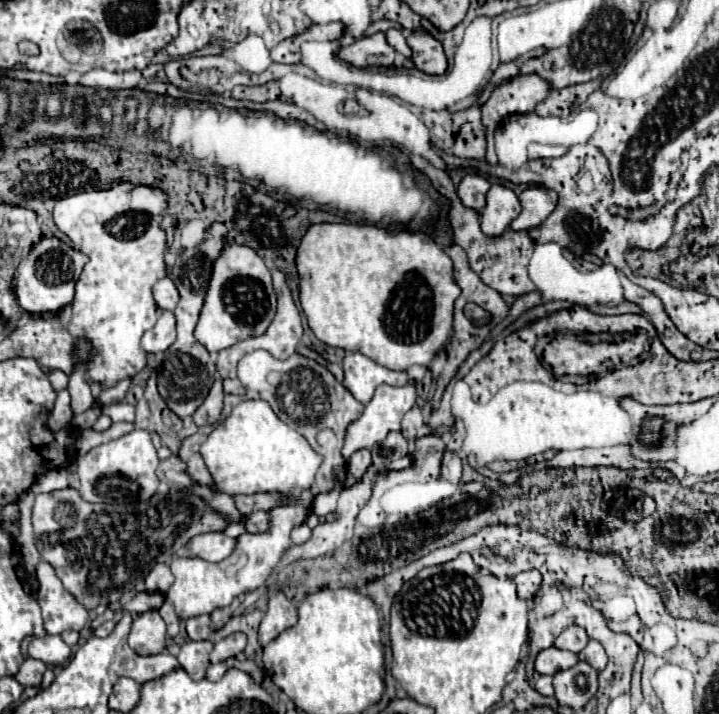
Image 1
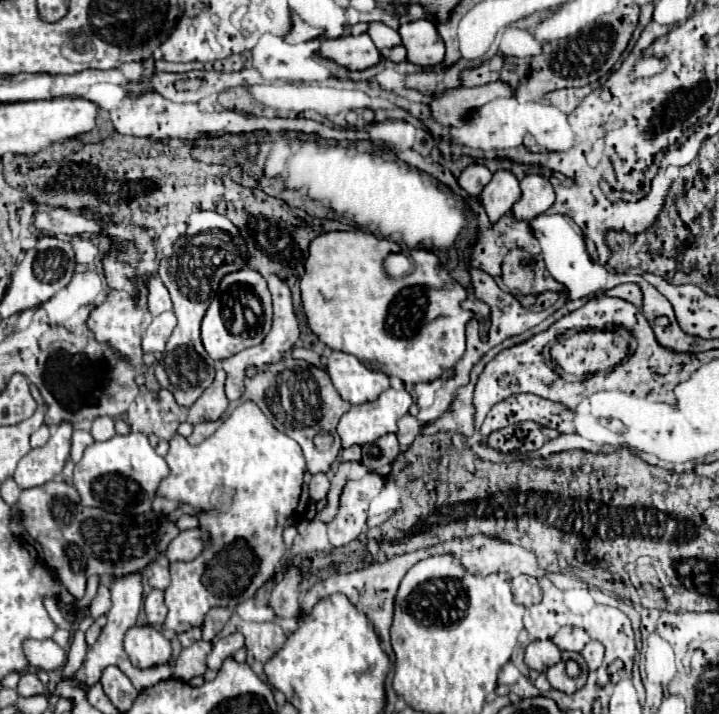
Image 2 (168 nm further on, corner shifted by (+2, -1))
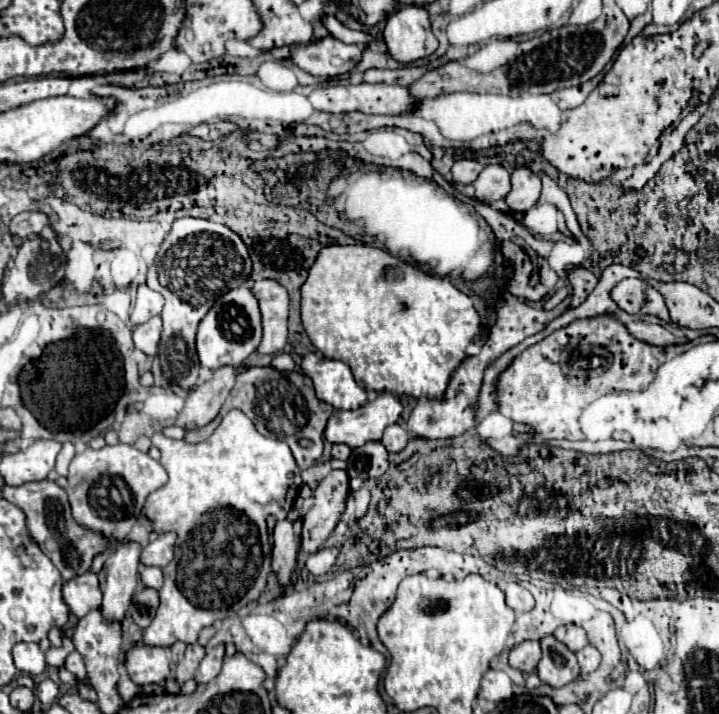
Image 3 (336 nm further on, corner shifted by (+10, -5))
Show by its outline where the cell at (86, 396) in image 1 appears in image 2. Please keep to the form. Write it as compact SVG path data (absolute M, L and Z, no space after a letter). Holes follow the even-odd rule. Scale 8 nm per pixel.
M61 421L51 439L37 449L31 449L17 465L17 471L13 475L15 483L21 489L39 487L47 481L51 481L55 475L63 471L65 461L69 459L69 447L71 447L71 433L73 423Z

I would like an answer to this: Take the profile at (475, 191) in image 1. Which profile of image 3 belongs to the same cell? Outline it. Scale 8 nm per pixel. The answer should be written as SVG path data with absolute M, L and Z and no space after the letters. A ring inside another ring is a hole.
M457 159L453 163L453 181L469 185L469 183L473 183L477 179L481 169L483 169L483 165L479 161L475 161L475 159Z

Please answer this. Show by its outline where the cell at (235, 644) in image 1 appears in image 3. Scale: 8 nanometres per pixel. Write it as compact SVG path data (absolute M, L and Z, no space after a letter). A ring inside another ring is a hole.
M217 645L213 647L205 657L203 661L199 663L197 667L197 673L195 673L195 681L197 683L209 683L211 679L215 679L221 671L221 663L223 663L223 657L225 657L225 645Z

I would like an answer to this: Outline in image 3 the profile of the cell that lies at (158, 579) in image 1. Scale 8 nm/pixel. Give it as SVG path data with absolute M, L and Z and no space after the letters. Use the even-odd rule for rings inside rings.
M141 567L141 581L143 581L147 587L159 589L161 583L163 583L161 569L159 569L159 567Z

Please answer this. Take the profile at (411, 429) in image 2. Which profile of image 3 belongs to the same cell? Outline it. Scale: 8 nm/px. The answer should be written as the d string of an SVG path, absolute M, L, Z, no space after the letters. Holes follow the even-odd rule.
M399 423L389 425L385 429L385 433L383 433L383 439L381 439L381 443L385 445L385 449L391 451L391 453L401 451L407 445L407 441L409 441L409 431L403 425L399 425Z

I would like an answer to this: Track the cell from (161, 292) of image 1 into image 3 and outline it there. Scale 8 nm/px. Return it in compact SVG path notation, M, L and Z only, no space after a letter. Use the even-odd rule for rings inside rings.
M141 285L137 289L137 299L135 299L135 307L131 311L131 321L135 325L149 321L155 315L161 315L163 311L163 299L161 293L151 291L147 285Z

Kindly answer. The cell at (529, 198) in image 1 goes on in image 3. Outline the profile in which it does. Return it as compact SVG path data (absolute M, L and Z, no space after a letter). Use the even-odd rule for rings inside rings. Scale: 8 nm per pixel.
M517 167L511 173L511 191L505 197L505 203L511 211L525 213L529 211L541 193L541 179L529 167Z

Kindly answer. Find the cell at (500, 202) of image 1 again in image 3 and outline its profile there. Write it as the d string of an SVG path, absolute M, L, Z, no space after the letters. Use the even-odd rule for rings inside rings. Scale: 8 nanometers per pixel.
M487 165L479 177L473 181L475 197L483 203L493 203L503 199L511 191L509 173L503 165Z

